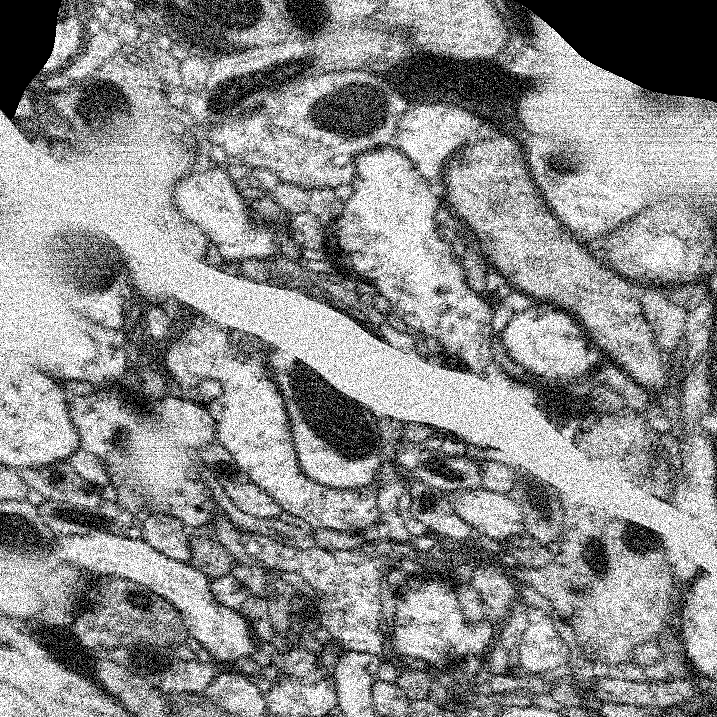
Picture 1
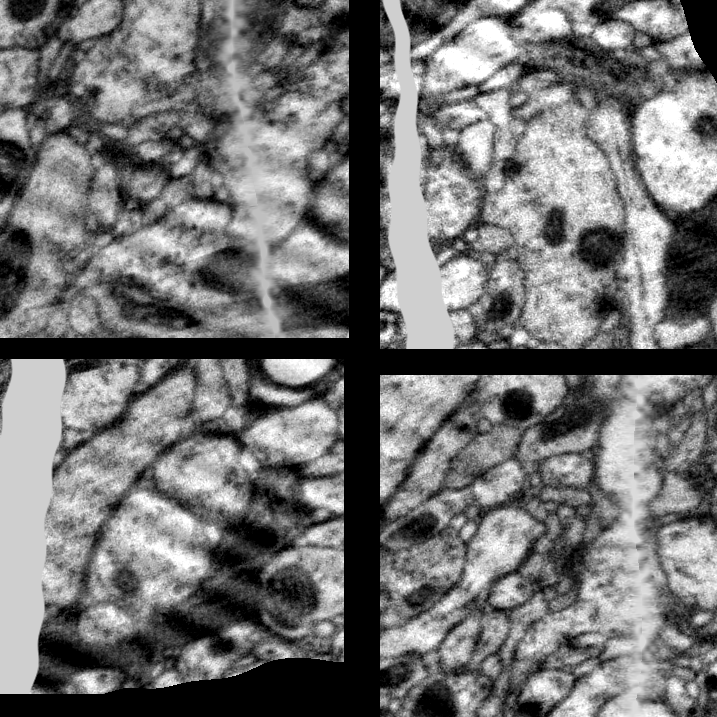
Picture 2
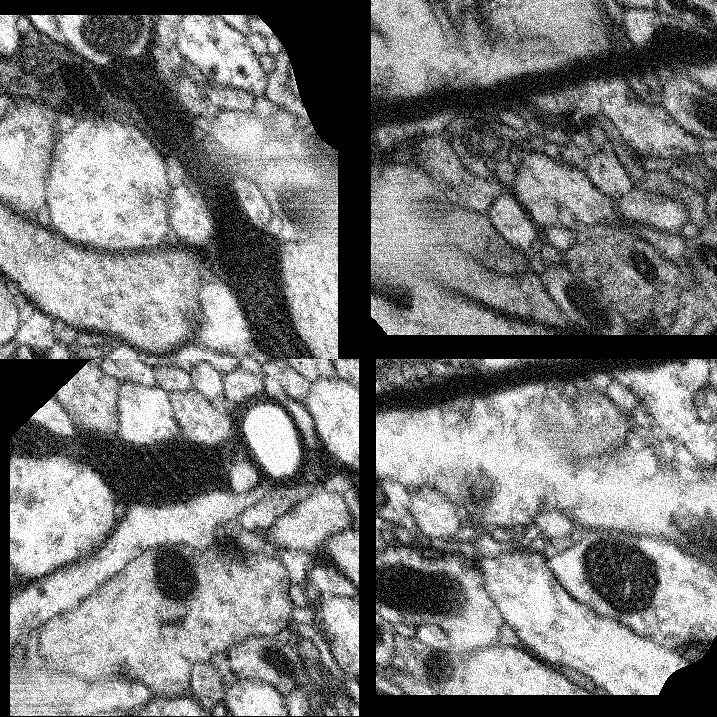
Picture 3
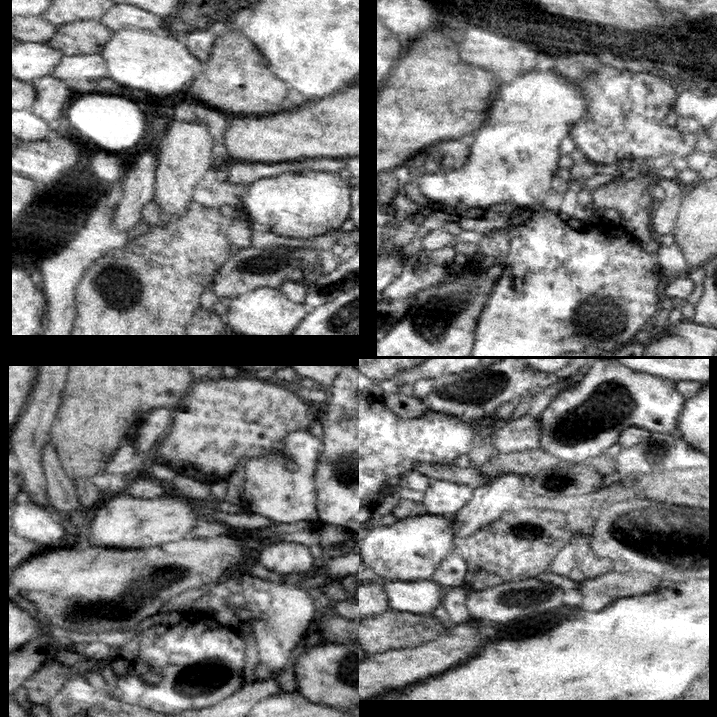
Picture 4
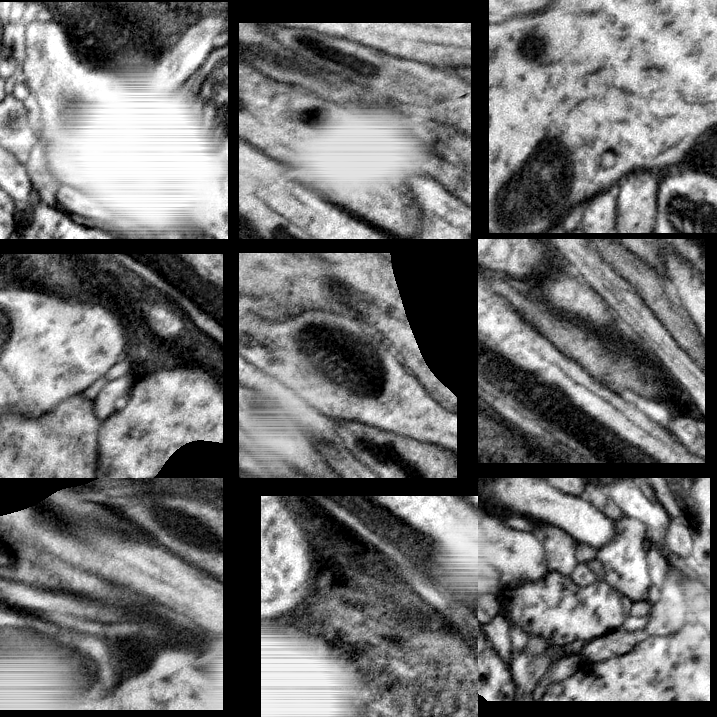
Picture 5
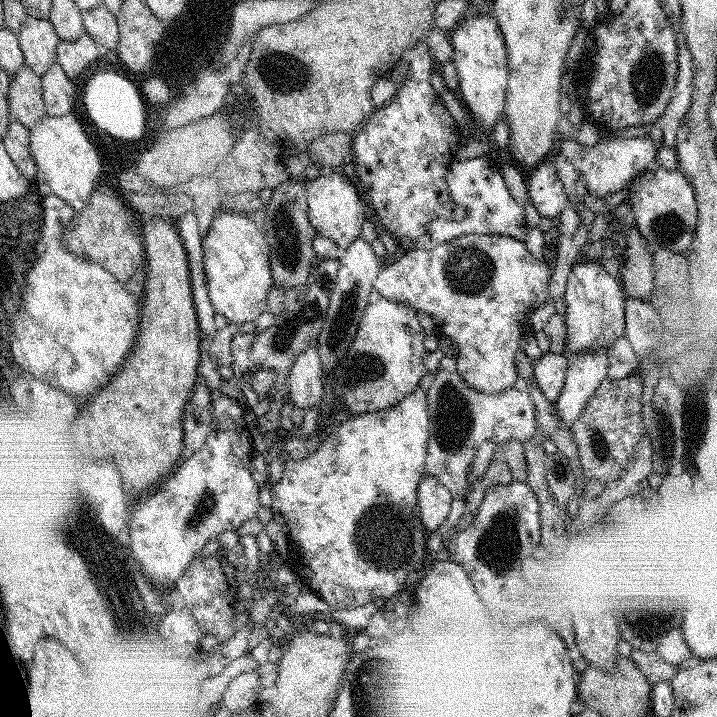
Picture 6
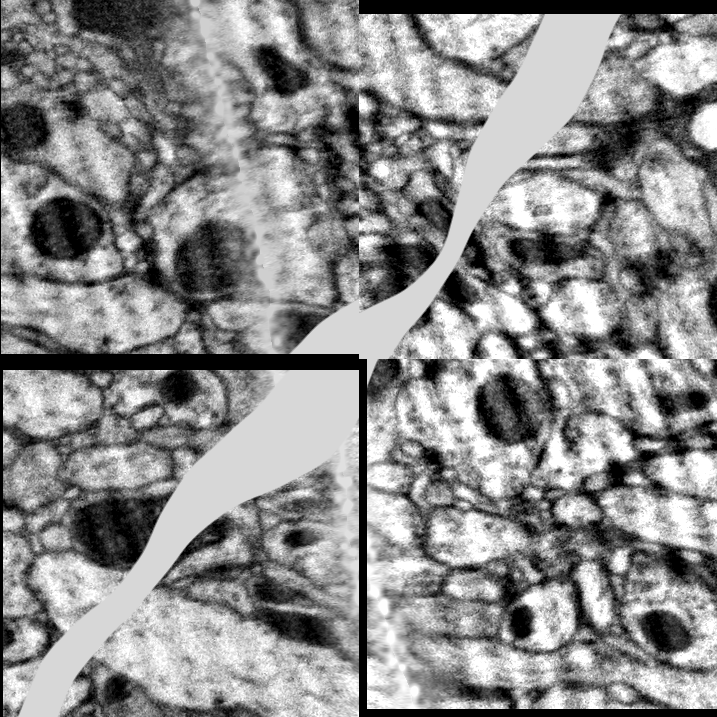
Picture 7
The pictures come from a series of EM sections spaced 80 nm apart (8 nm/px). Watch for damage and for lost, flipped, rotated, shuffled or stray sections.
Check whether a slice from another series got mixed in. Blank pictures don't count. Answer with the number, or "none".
5

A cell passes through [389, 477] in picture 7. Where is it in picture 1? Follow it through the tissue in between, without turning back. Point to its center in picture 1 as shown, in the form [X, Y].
[231, 592]

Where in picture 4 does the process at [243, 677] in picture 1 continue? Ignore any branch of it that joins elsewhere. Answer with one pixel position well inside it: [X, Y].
[422, 597]

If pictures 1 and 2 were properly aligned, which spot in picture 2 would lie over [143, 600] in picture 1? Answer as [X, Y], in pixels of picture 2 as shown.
[426, 589]

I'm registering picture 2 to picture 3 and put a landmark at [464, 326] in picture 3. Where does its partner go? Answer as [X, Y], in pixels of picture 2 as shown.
[417, 410]

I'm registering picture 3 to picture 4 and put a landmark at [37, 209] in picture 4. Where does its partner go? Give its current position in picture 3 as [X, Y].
[163, 460]

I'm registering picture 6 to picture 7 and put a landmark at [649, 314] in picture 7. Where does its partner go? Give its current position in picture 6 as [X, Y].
[323, 146]

